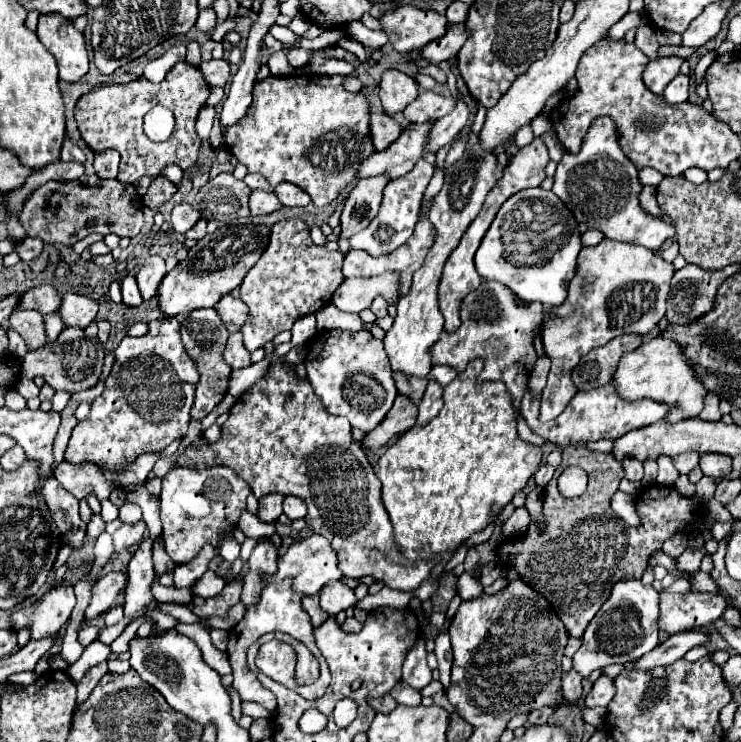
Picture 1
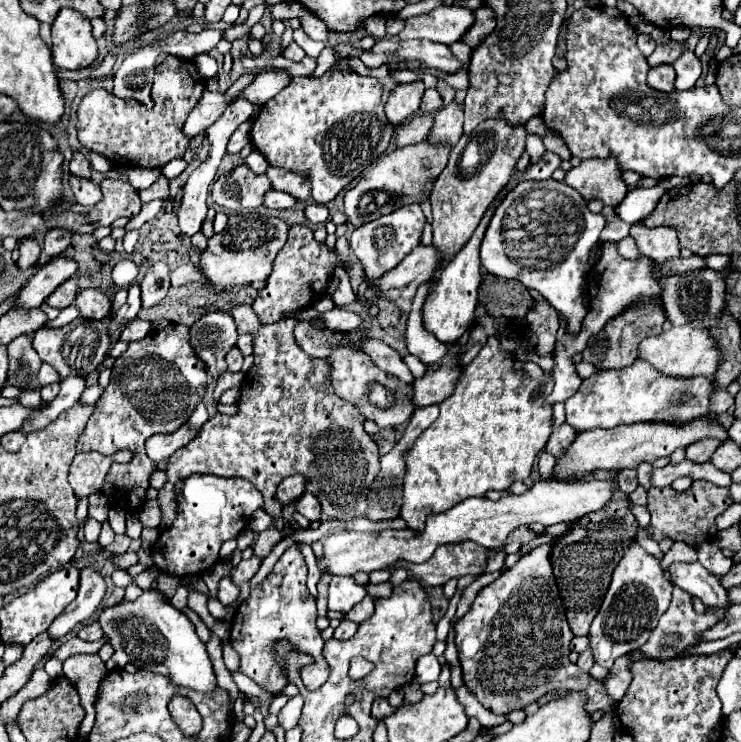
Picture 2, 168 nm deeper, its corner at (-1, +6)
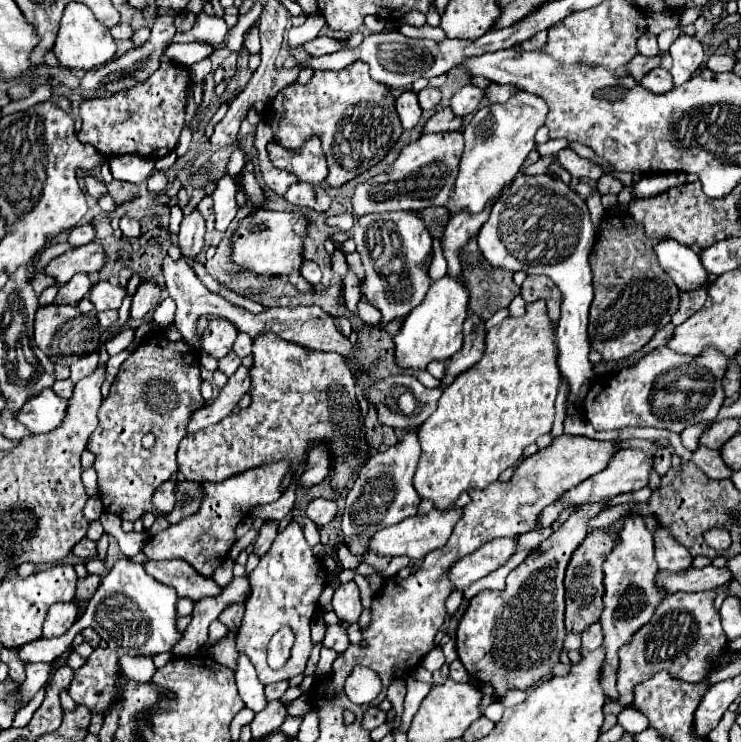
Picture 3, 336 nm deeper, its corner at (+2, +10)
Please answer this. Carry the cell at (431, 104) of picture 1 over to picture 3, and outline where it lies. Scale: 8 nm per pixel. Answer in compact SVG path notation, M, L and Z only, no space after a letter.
M427 86L419 92L419 104L423 110L431 110L439 104L441 100L441 90L439 88L433 88L433 86Z

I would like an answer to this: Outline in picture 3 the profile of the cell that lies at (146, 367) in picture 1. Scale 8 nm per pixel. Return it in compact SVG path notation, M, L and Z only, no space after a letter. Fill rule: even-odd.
M155 332L153 336L147 336L135 348L135 352L131 352L129 358L121 364L119 374L111 384L111 392L99 408L99 426L89 436L87 442L87 450L95 454L93 468L99 476L99 498L103 502L105 512L117 514L119 518L131 522L141 518L145 512L153 512L151 496L155 488L175 474L177 446L181 438L187 434L185 424L191 412L195 412L205 404L199 392L201 382L203 380L199 374L199 362L189 342L183 338L171 342L163 332ZM145 432L153 432L157 436L157 444L153 450L143 450L141 446L141 436Z

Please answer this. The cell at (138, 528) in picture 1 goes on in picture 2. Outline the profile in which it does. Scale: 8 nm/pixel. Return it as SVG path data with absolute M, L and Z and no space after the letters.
M146 500L140 508L140 522L144 526L158 526L160 524L160 518L162 518L162 510L158 506L156 500Z

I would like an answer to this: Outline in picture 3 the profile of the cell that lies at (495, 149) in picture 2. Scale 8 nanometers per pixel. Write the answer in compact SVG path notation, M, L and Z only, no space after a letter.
M525 90L517 92L517 96L511 96L505 104L485 106L471 116L471 120L463 126L465 148L461 154L455 188L445 204L449 216L459 212L479 214L485 210L491 198L501 196L505 184L517 176L523 160L535 148L533 138L539 126L543 126L545 116L547 104L539 96L533 96Z

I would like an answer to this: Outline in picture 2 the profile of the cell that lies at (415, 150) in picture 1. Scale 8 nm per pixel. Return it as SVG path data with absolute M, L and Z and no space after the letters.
M454 100L436 112L434 128L428 136L428 142L450 142L456 144L462 136L464 126L464 108L462 104L456 104Z

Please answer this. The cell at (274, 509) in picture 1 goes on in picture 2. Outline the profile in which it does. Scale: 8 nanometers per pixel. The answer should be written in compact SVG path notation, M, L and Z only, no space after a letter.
M288 476L288 478L284 478L280 482L280 486L278 486L280 502L288 504L288 502L298 500L304 494L304 484L306 484L304 476Z

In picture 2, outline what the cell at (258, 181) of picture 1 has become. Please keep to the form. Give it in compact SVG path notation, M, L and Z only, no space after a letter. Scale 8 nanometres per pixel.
M257 150L253 152L245 159L245 163L248 164L250 169L255 174L264 174L269 166L267 161L263 158L261 153Z

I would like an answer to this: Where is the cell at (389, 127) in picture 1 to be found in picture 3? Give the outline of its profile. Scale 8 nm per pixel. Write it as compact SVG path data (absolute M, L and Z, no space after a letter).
M449 108L445 110L437 110L423 126L423 132L453 132L453 130L461 130L461 118L453 116Z

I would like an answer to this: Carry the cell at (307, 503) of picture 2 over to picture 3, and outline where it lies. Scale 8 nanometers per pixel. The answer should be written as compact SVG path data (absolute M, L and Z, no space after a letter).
M315 498L307 504L305 508L307 516L317 524L317 526L325 526L327 522L331 522L337 514L337 504L333 500L325 500L325 498Z

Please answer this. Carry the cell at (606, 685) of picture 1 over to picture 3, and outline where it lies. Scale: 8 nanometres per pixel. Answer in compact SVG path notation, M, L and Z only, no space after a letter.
M675 592L661 602L653 620L633 636L629 644L619 650L617 690L619 704L629 706L633 702L633 688L653 676L655 672L669 670L671 676L697 682L709 670L709 652L721 652L725 648L725 632L721 628L719 612L713 608L715 592Z

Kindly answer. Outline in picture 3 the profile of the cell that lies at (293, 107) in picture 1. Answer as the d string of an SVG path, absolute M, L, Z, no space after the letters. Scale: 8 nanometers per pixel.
M355 62L343 70L315 70L307 84L293 82L285 86L267 104L263 120L271 126L275 142L287 150L301 148L309 136L319 136L329 164L325 178L329 188L339 188L375 166L403 132L395 112L395 98L369 76L365 62Z

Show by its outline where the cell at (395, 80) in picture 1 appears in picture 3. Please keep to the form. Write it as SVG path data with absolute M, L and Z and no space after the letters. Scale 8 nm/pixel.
M413 90L401 92L401 96L395 100L395 108L405 130L411 130L421 118L421 108L417 102L417 94Z

